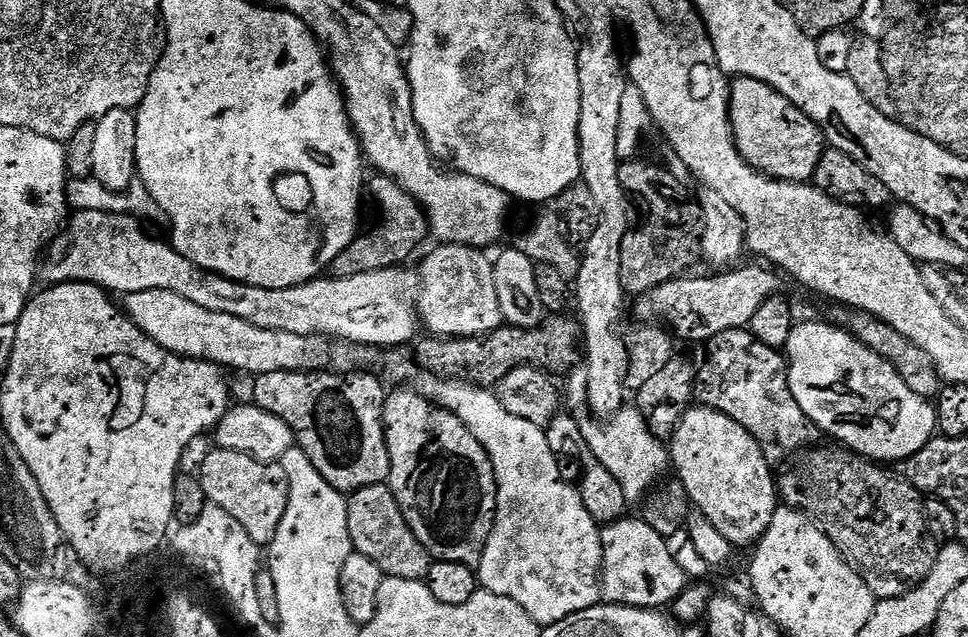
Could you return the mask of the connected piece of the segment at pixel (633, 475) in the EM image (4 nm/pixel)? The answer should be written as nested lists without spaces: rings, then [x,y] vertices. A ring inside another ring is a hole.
[[[624,406],[613,416],[607,417],[603,422],[596,418],[580,420],[578,431],[588,443],[588,449],[594,458],[618,482],[625,501],[640,500],[644,495],[653,491],[652,483],[670,468],[670,452],[665,441],[650,431],[648,422],[644,419],[639,407]],[[652,488],[652,489],[651,489]]]

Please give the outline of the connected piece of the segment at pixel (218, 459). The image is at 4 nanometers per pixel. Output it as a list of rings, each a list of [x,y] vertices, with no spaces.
[[[216,448],[201,462],[198,479],[209,504],[217,504],[230,518],[238,518],[254,542],[261,546],[272,543],[288,501],[288,479],[280,463],[263,464],[246,454]]]

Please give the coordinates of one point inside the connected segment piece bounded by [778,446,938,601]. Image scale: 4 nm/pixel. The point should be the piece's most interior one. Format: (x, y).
(876, 521)

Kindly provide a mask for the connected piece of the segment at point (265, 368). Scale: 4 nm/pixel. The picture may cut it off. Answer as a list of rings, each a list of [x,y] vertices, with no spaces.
[[[146,290],[145,292],[129,292],[123,297],[122,307],[128,319],[142,330],[158,346],[175,356],[184,356],[188,360],[206,360],[209,364],[218,364],[225,370],[237,368],[240,372],[252,372],[256,376],[265,376],[275,372],[319,372],[332,369],[341,374],[353,370],[364,370],[374,355],[368,346],[349,346],[344,342],[333,342],[326,336],[303,336],[302,334],[286,334],[282,330],[262,330],[262,326],[250,326],[250,322],[242,322],[242,318],[233,318],[230,314],[218,314],[214,310],[206,310],[197,306],[187,298],[181,298],[170,290]]]

